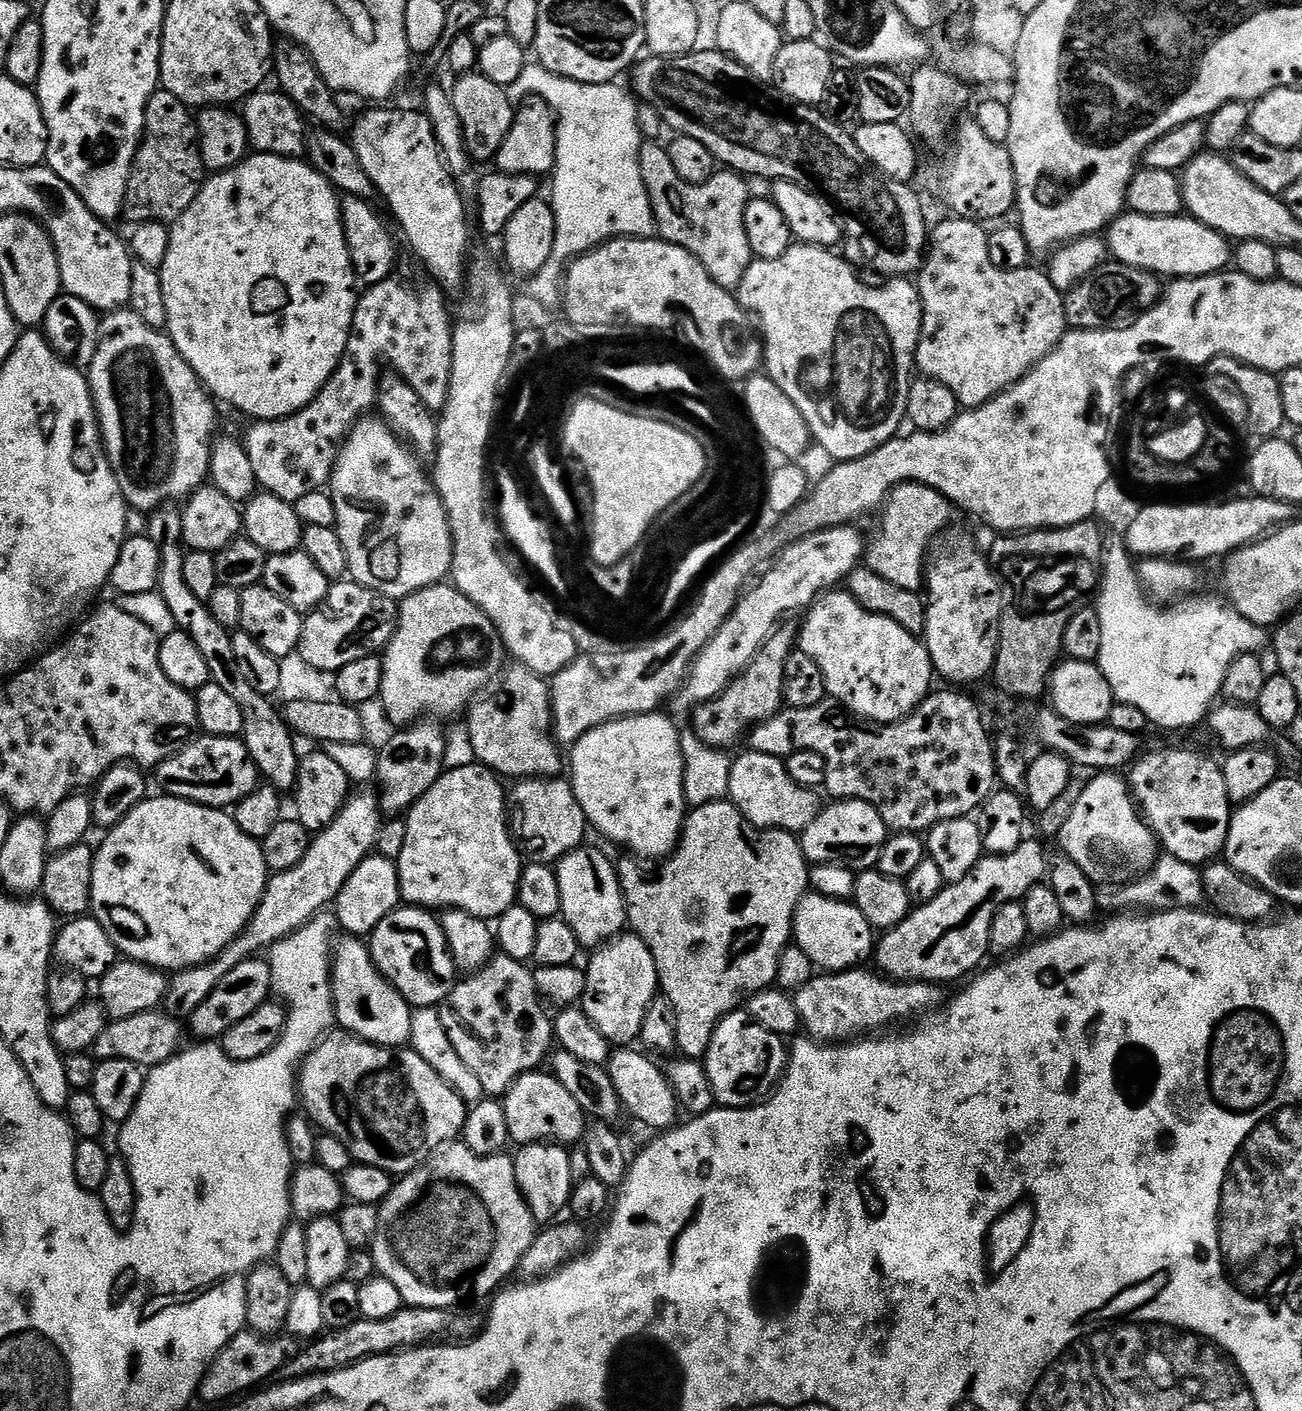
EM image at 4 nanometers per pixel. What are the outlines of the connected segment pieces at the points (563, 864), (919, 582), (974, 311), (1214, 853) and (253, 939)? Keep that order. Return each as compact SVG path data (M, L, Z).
M581 846L556 861L558 891L562 894L560 916L574 930L581 949L595 950L625 931L628 915L624 909L624 895L620 889L617 865L611 864L599 848Z
M911 480L892 490L879 516L880 525L867 537L863 563L874 570L874 574L886 578L886 582L894 582L894 586L902 586L902 590L920 592L926 580L928 547L958 516L956 505L938 494L938 490Z
M947 218L940 225L933 227L930 232L930 247L926 252L926 259L923 268L918 273L918 287L920 290L920 301L924 317L920 327L920 341L916 347L915 371L920 376L928 376L934 382L942 382L942 386L947 386L953 392L954 398L958 398L961 409L967 410L977 408L986 402L990 402L998 394L1002 394L1010 386L1014 386L1030 369L1042 358L1046 358L1058 346L1058 342L1069 331L1068 319L1064 313L1064 296L1050 282L1047 271L1040 272L1035 266L1029 266L1022 270L998 270L994 262L990 262L990 250L988 249L988 232L985 231L977 221L962 220L959 218Z
M1156 748L1146 752L1131 765L1126 776L1144 823L1151 828L1161 849L1178 858L1178 862L1211 864L1224 851L1234 811L1226 794L1223 767L1192 748Z
M368 790L357 792L360 792L357 796L356 793L349 795L338 818L334 818L334 822L309 843L306 858L302 858L298 866L275 873L269 879L256 913L238 939L230 942L230 946L226 946L226 950L222 950L212 960L193 968L181 968L169 979L162 1005L164 1015L172 1020L187 1021L194 1010L198 1010L198 1006L210 998L214 986L218 986L218 982L222 982L222 978L234 970L234 966L271 949L273 944L298 931L303 924L321 915L327 909L324 908L327 904L329 907L335 901L342 886L346 886L346 878L354 874L354 870L366 857L373 855L380 833L382 813L379 799L373 793L371 796Z

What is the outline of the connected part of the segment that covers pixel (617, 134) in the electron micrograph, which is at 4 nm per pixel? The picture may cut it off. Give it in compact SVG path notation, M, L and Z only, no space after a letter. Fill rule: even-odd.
M529 63L522 70L522 74L518 74L518 82L511 85L510 95L513 101L523 102L530 96L541 96L545 102L556 113L556 151L558 153L558 163L551 173L552 180L552 196L550 203L553 213L556 215L556 233L554 234L553 250L549 256L549 260L536 273L534 273L527 281L526 292L542 302L550 309L555 309L562 300L562 277L566 271L566 266L571 264L577 256L584 255L585 252L591 252L593 248L597 248L599 244L605 244L607 240L618 240L621 238L652 238L657 235L656 219L652 213L652 203L648 197L646 186L642 182L642 170L640 169L640 146L642 137L640 135L640 127L638 126L638 100L635 95L627 87L619 88L619 83L611 84L579 84L573 80L564 80L560 76L555 76L550 70L541 68L539 63Z

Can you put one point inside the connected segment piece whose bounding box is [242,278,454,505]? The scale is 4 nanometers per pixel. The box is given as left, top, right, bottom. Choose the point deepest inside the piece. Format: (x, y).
(409, 328)

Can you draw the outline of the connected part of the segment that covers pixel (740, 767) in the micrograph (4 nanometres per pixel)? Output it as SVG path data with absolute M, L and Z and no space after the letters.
M745 750L740 757L737 755L733 759L728 796L737 810L750 821L752 827L777 828L779 832L791 832L793 834L799 834L806 826L810 826L810 822L814 822L814 818L822 807L821 801L816 801L817 793L813 789L798 786L798 782L794 782L794 778L790 778L781 757L751 750Z

